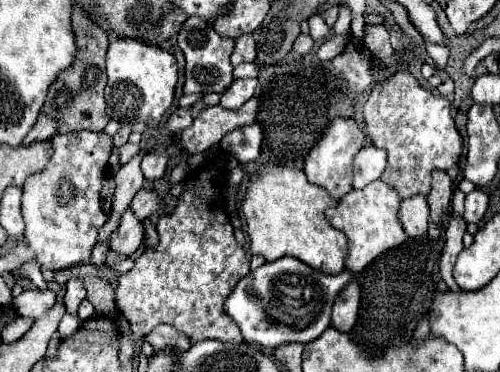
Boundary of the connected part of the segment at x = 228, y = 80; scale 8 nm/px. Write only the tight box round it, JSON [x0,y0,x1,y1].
[177,17,235,95]

